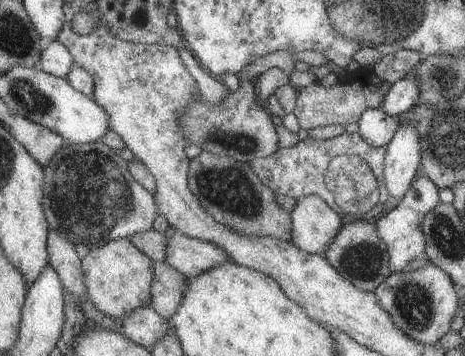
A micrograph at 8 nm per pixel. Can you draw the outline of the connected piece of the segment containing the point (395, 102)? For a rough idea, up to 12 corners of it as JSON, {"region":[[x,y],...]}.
{"region":[[406,75],[390,85],[380,110],[398,117],[413,107],[418,82]]}

